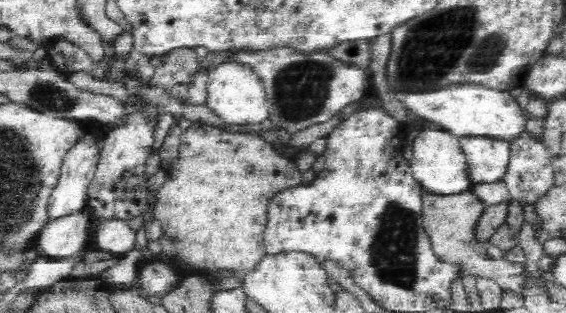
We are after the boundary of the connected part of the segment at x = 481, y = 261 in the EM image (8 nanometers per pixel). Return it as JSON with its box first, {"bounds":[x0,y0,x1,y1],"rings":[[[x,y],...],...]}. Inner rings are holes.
{"bounds":[421,191,529,295],"rings":[[[422,191],[421,198],[423,198],[422,224],[430,241],[430,249],[433,250],[437,261],[457,267],[457,275],[454,275],[454,279],[461,281],[462,277],[475,275],[475,277],[490,279],[500,285],[501,289],[513,291],[517,295],[523,295],[527,291],[529,273],[527,273],[523,262],[491,259],[487,253],[486,243],[477,238],[475,227],[477,227],[477,221],[483,215],[486,205],[477,199],[473,192],[440,197],[440,195]]]}

